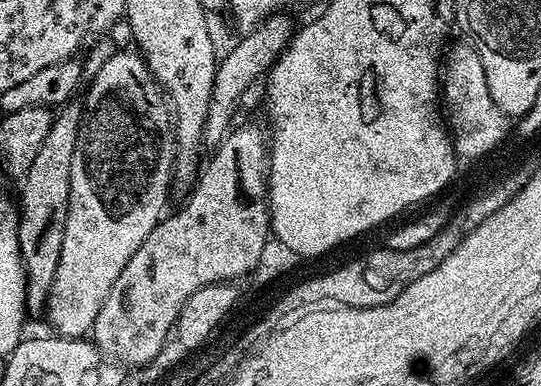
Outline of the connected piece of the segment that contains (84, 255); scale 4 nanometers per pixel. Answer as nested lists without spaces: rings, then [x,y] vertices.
[[[131,51],[132,53],[116,53],[113,57],[108,57],[100,65],[100,70],[92,77],[92,86],[88,89],[88,94],[82,97],[82,112],[80,115],[80,126],[78,127],[78,143],[74,143],[74,159],[70,159],[70,199],[68,200],[68,210],[66,211],[66,231],[62,235],[62,255],[58,255],[58,271],[54,271],[54,281],[50,287],[50,295],[46,306],[46,318],[52,324],[51,332],[61,337],[74,337],[77,339],[83,338],[89,332],[94,323],[94,319],[98,319],[98,311],[102,311],[102,303],[106,303],[106,295],[110,295],[110,287],[114,287],[114,279],[118,279],[118,275],[122,275],[122,267],[126,267],[126,263],[130,263],[130,255],[134,255],[134,251],[138,251],[138,247],[142,247],[142,242],[145,241],[146,235],[150,235],[150,231],[154,231],[154,227],[165,216],[164,204],[168,201],[168,185],[170,189],[171,181],[174,177],[174,162],[176,159],[176,139],[174,136],[174,118],[170,112],[170,106],[160,88],[156,84],[156,80],[152,77],[152,72],[148,69],[148,64],[139,52]]]

